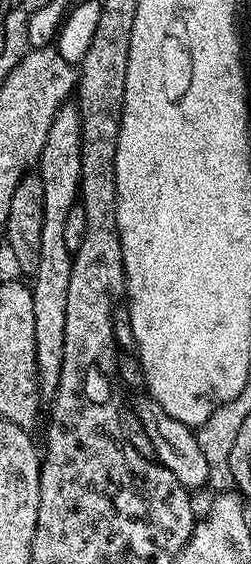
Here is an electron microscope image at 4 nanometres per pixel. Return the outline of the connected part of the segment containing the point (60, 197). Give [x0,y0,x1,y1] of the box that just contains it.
[29,102,81,401]

